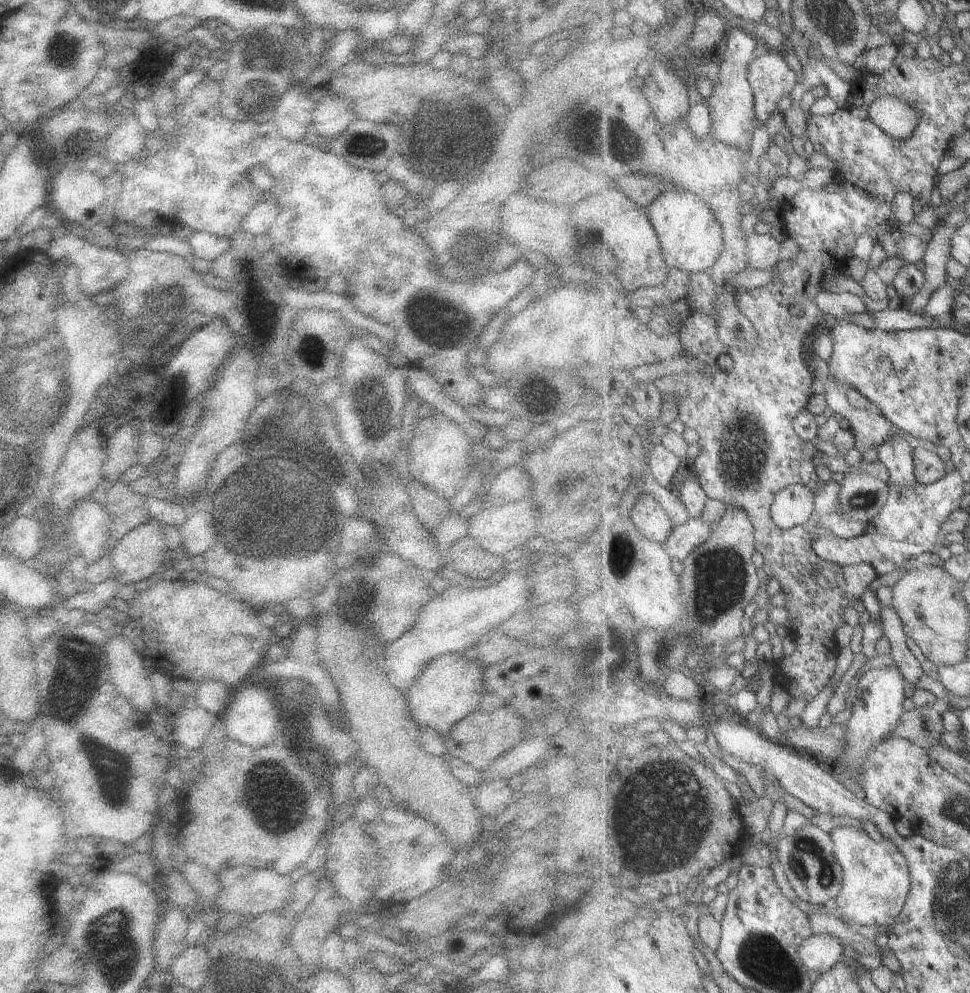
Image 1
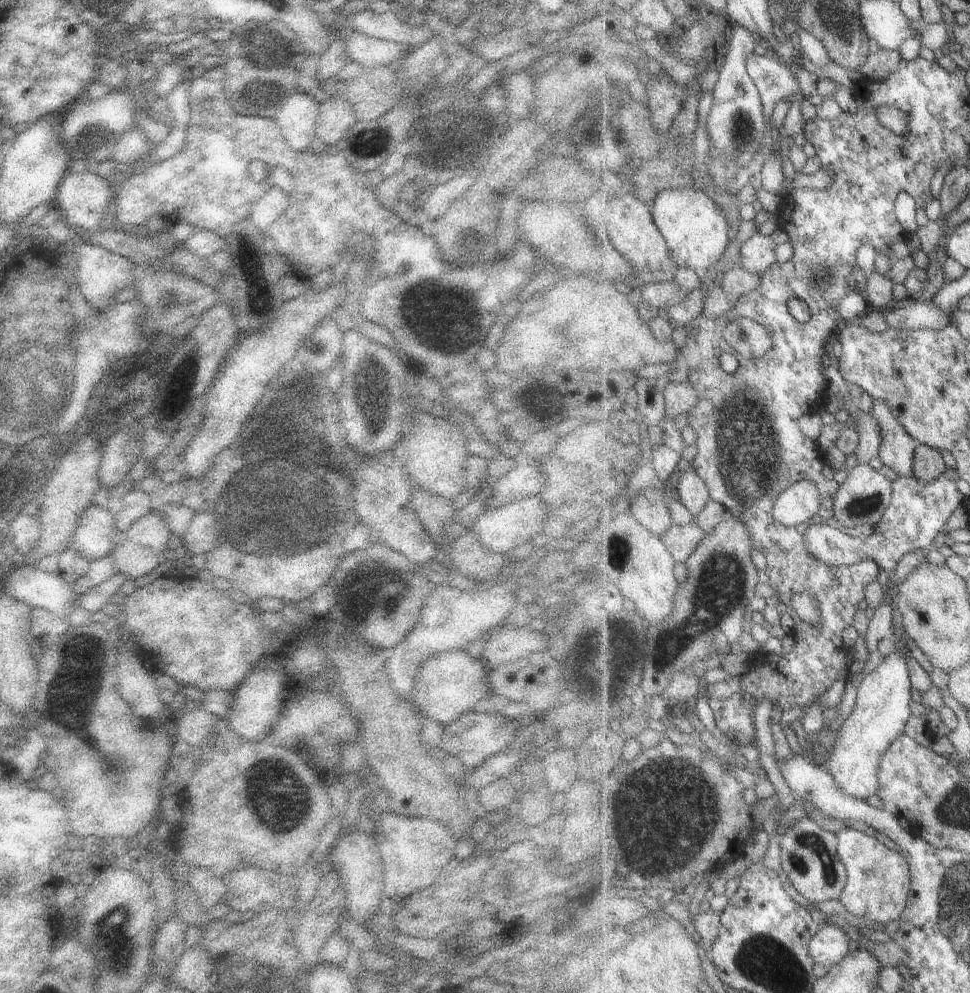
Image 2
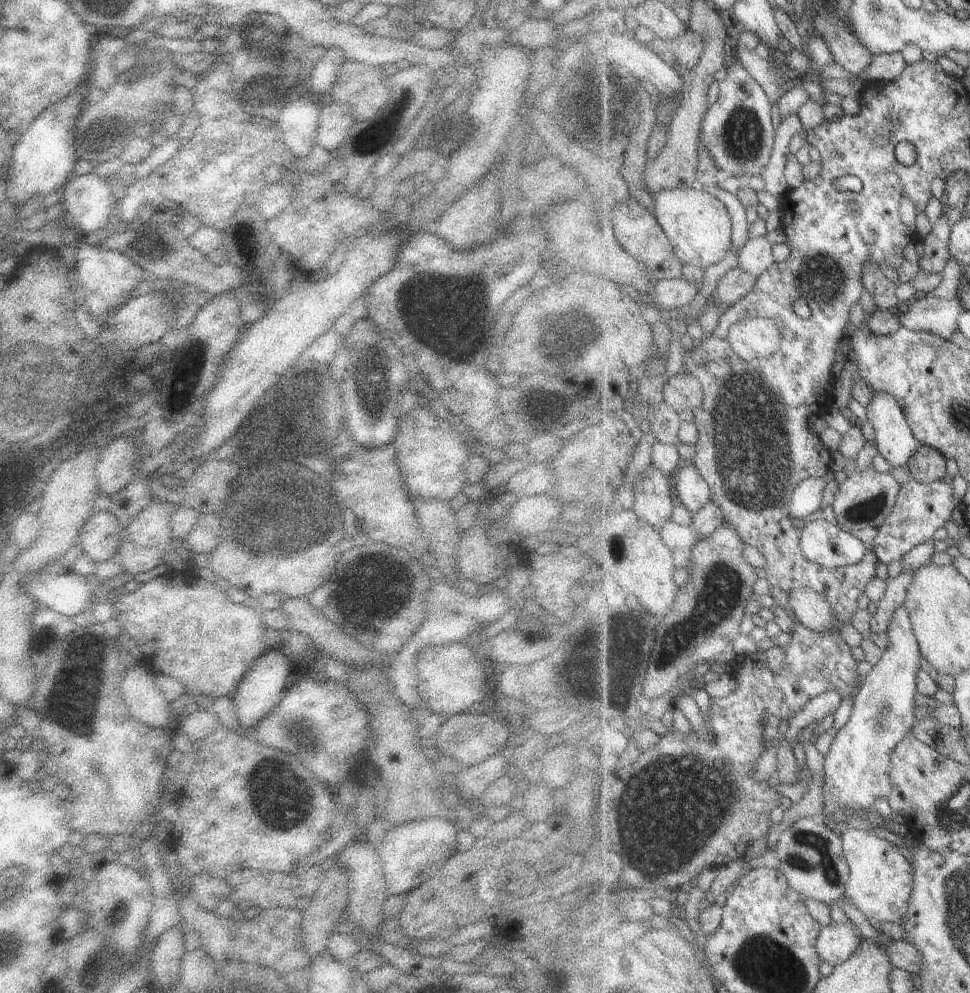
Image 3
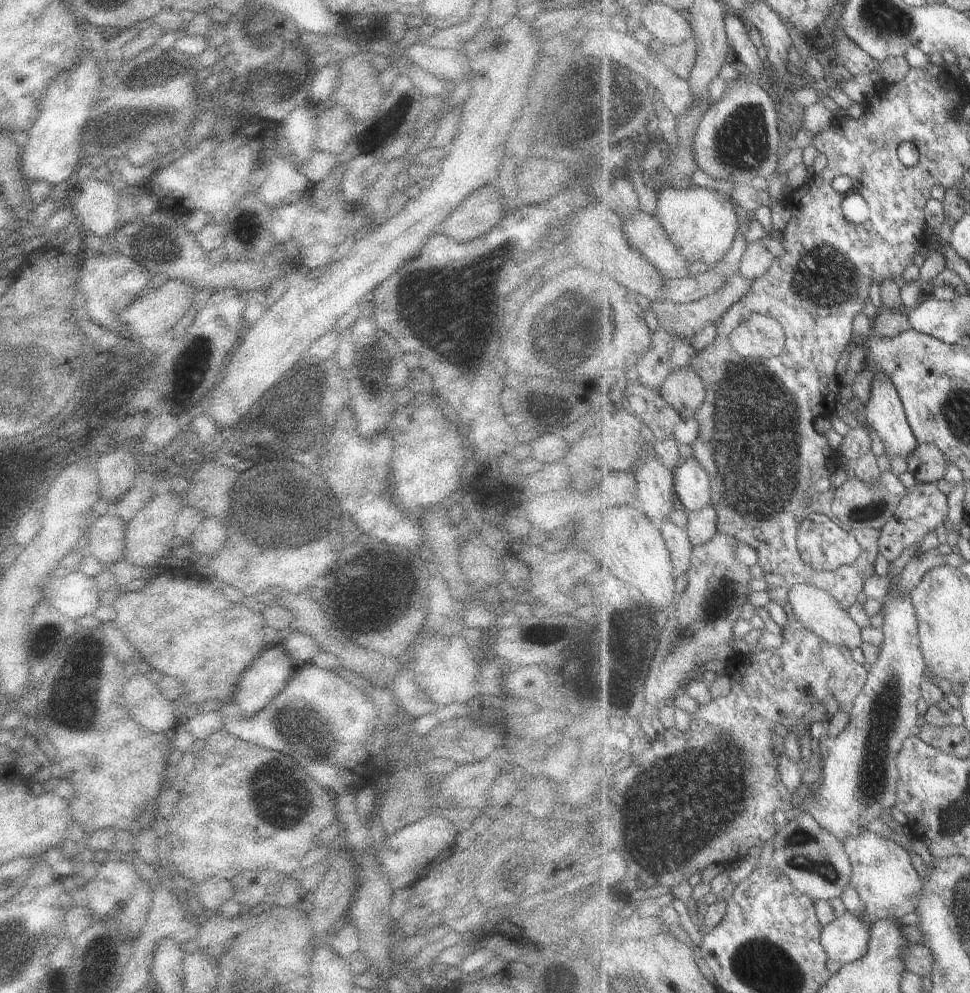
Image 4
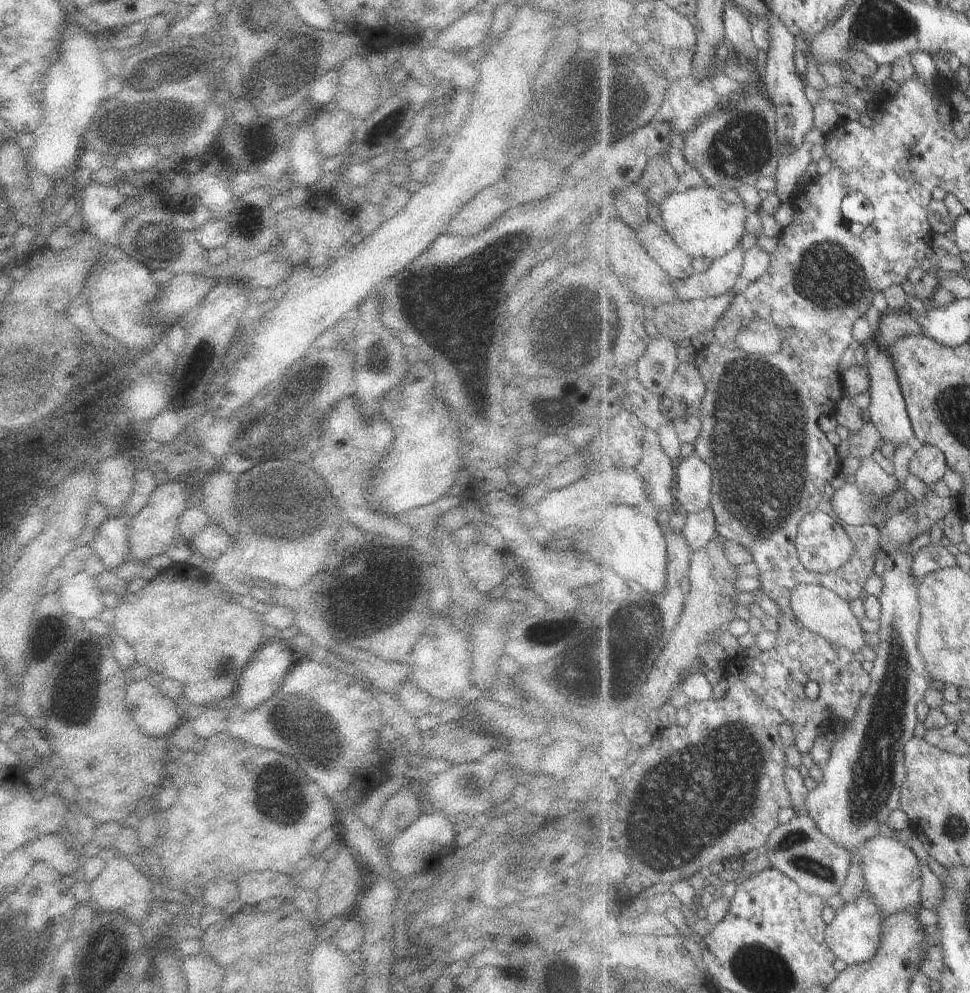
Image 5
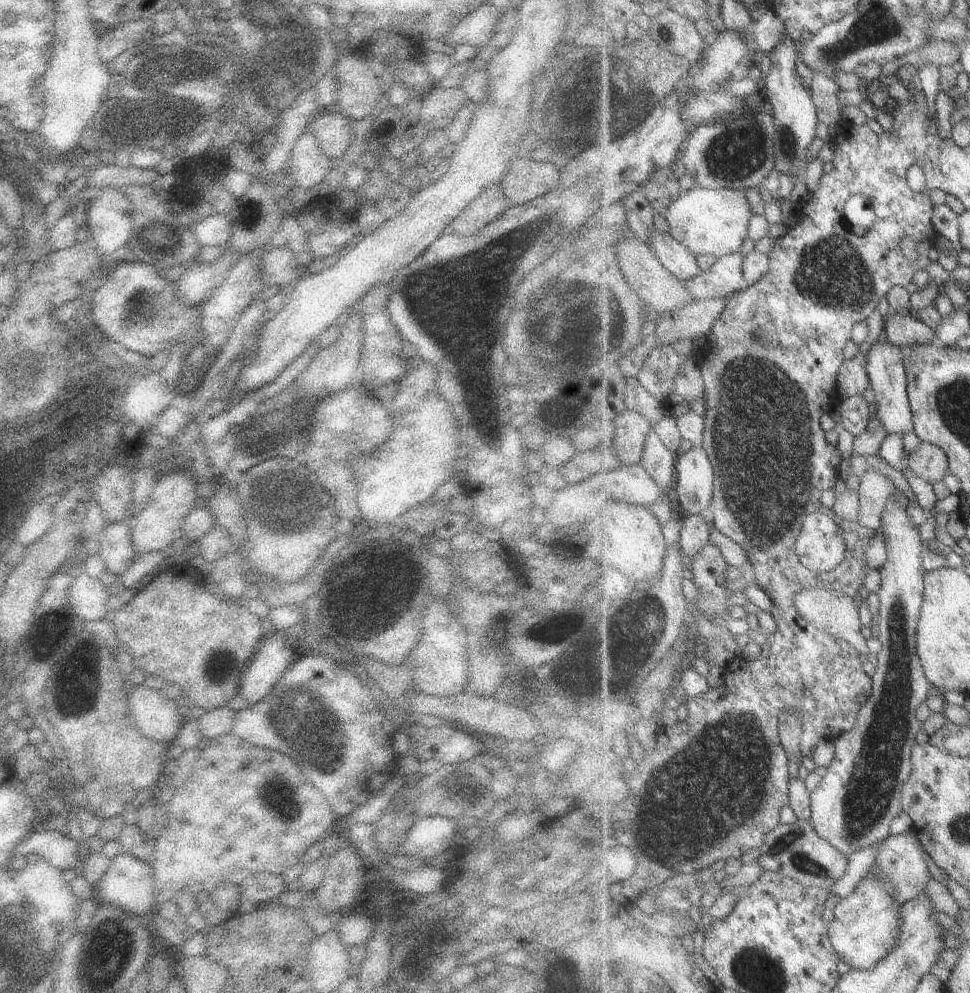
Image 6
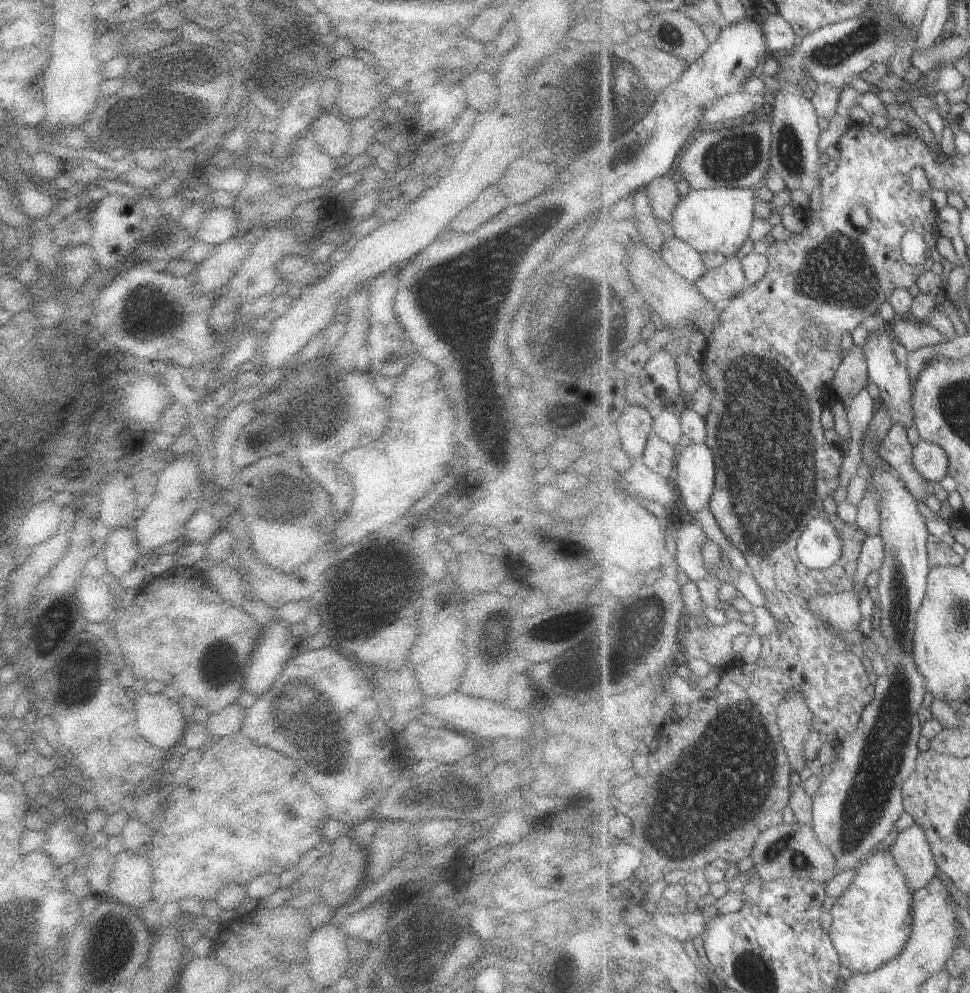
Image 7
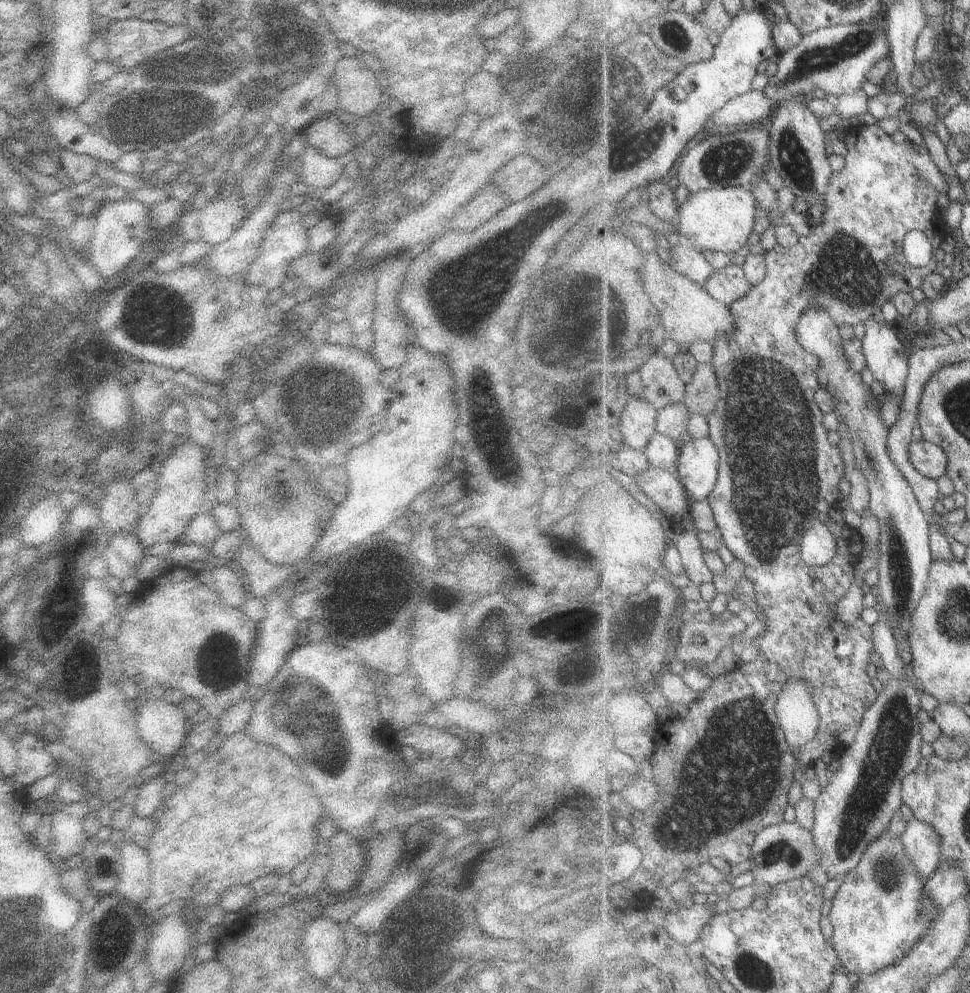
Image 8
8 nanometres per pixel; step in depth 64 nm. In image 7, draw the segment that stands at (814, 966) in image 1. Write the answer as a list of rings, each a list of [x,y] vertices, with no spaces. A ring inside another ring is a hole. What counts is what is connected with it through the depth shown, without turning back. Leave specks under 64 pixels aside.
[[[874,849],[868,856],[861,862],[861,865],[856,870],[856,874],[850,885],[836,898],[834,905],[831,908],[830,914],[832,916],[832,924],[829,930],[830,937],[832,938],[833,946],[836,947],[837,952],[840,954],[840,960],[851,973],[868,973],[873,972],[883,966],[886,962],[892,961],[894,958],[900,956],[904,952],[905,945],[908,944],[912,931],[914,928],[914,898],[915,892],[912,891],[906,874],[898,867],[896,858],[890,853],[889,849]]]

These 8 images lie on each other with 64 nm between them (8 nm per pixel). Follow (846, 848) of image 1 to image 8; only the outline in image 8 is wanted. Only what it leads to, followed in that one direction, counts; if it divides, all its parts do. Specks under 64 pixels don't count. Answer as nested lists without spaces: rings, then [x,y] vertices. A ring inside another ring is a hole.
[[[917,817],[906,823],[905,830],[902,832],[900,839],[906,846],[908,855],[913,859],[916,869],[922,877],[928,878],[936,872],[942,862],[942,838],[935,830],[935,827],[928,822],[919,820]]]

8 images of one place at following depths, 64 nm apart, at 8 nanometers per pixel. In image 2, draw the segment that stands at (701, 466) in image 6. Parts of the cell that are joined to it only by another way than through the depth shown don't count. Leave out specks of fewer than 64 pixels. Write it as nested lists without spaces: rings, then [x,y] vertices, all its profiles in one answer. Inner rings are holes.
[[[691,469],[680,477],[676,486],[680,501],[697,516],[712,499],[705,481]]]

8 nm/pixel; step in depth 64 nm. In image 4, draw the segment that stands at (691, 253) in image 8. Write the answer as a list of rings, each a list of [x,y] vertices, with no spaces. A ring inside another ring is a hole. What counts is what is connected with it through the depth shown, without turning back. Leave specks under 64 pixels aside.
[[[635,211],[633,218],[623,222],[629,242],[637,246],[666,279],[682,279],[690,276],[690,262],[679,252],[669,233],[656,217]]]

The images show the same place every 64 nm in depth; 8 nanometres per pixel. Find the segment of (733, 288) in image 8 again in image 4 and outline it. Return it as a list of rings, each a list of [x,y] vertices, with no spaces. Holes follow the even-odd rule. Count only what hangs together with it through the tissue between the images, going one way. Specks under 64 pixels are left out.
[[[733,198],[732,201],[738,206],[740,212],[740,232],[732,248],[719,262],[709,266],[707,272],[694,277],[667,279],[664,284],[664,300],[677,303],[692,303],[701,300],[725,286],[730,276],[741,272],[740,264],[748,245],[745,233],[749,228],[747,217],[751,213],[739,206]]]

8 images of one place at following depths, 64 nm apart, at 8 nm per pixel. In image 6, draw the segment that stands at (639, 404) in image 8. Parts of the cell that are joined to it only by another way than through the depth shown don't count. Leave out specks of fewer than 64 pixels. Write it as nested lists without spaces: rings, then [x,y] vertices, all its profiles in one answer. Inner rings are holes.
[[[627,408],[612,422],[618,434],[614,440],[623,464],[637,465],[641,462],[647,437],[653,430],[653,423],[635,409]]]

